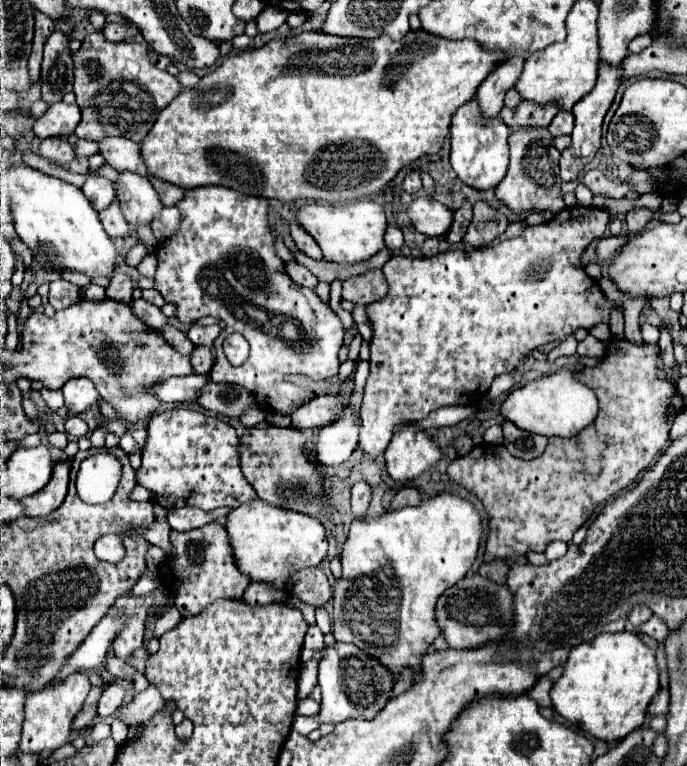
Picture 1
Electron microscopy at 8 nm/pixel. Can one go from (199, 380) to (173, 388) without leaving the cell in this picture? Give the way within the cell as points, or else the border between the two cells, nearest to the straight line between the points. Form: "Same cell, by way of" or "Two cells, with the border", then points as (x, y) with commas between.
Same cell, by way of (186, 385)

